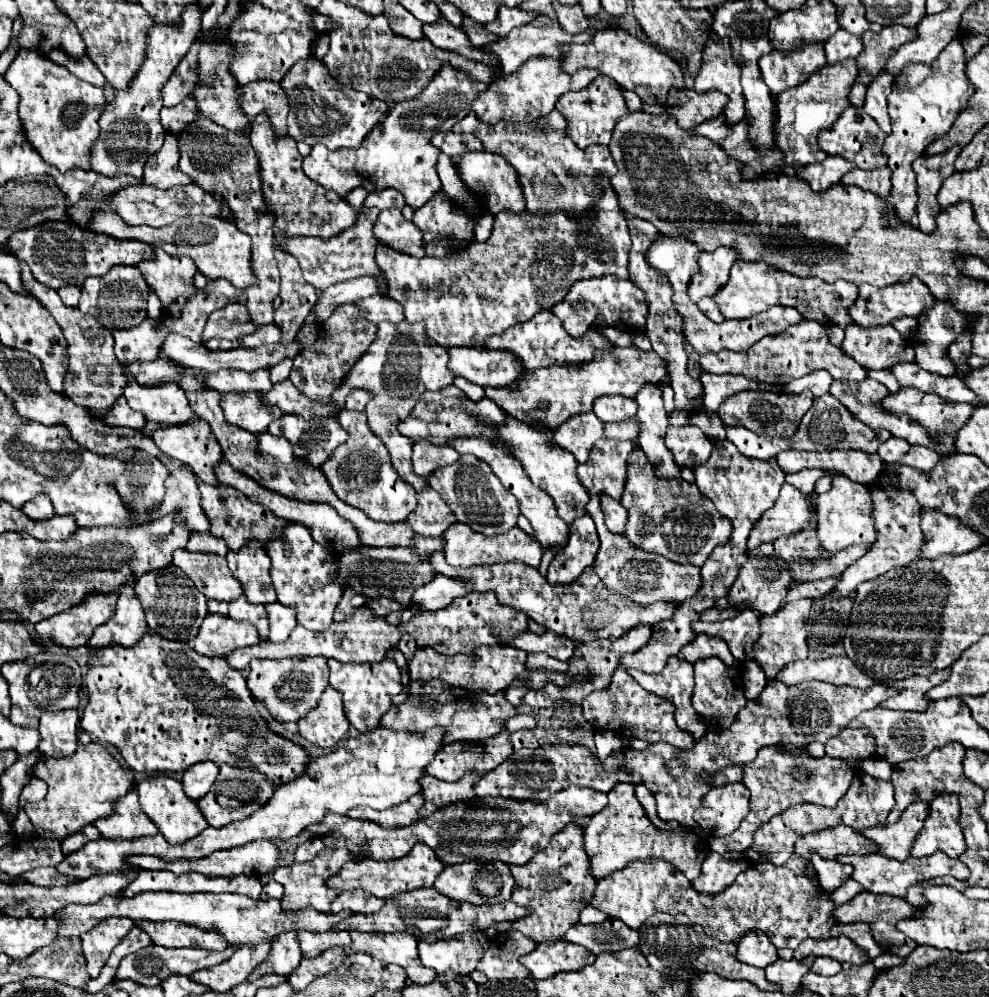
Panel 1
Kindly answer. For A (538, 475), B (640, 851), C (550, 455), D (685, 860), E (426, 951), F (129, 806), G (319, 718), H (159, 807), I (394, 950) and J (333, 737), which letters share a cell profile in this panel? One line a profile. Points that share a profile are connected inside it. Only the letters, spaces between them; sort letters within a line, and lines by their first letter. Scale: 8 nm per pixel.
A C
B D
E
F
G J
H
I

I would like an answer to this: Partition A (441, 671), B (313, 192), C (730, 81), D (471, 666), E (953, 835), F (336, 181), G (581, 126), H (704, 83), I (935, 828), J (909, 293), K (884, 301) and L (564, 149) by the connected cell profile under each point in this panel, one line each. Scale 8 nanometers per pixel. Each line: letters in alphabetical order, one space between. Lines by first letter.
A D
B
C H
E I
F
G
J K
L

